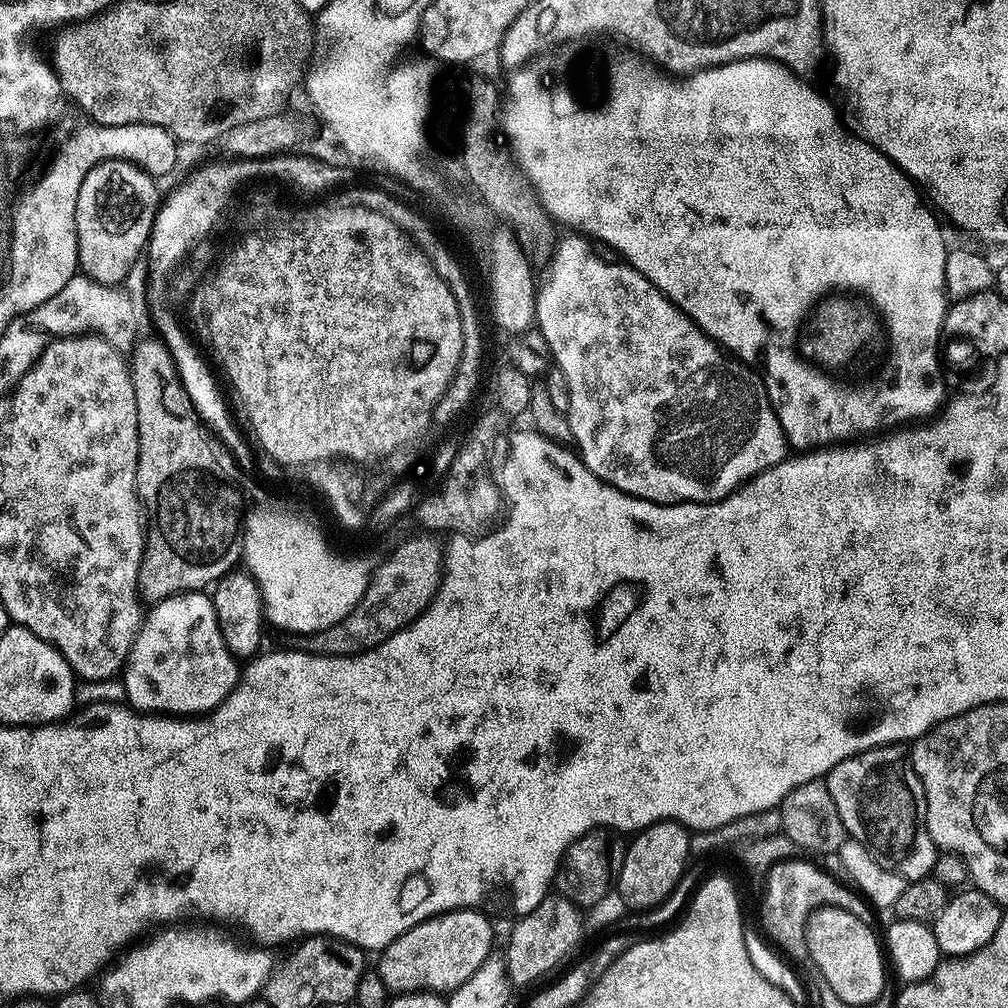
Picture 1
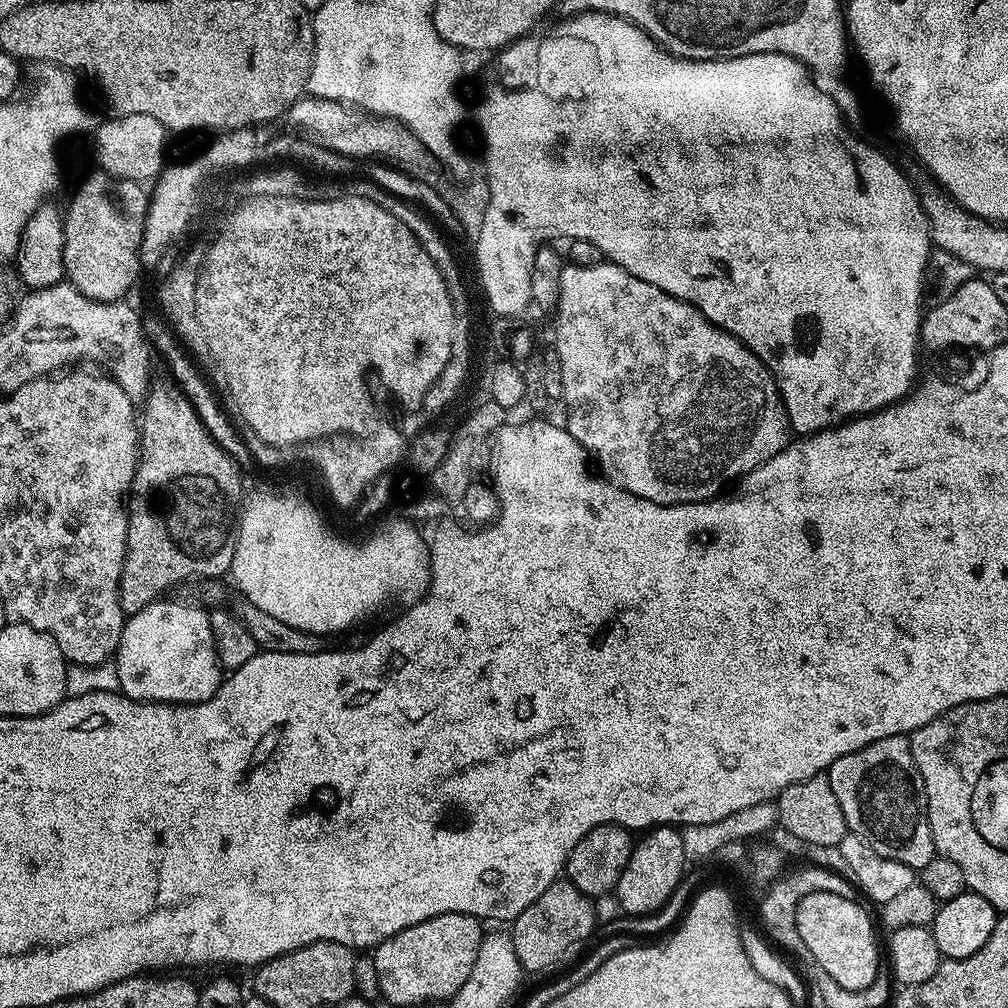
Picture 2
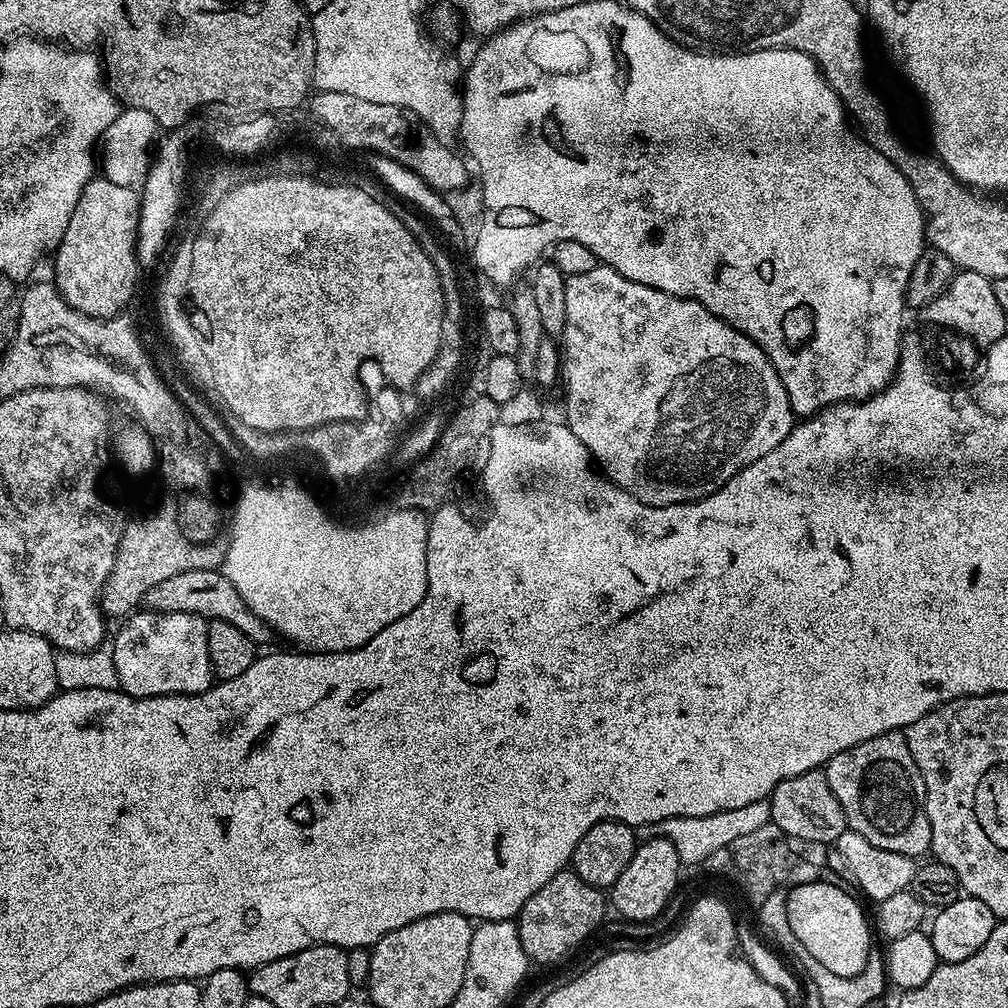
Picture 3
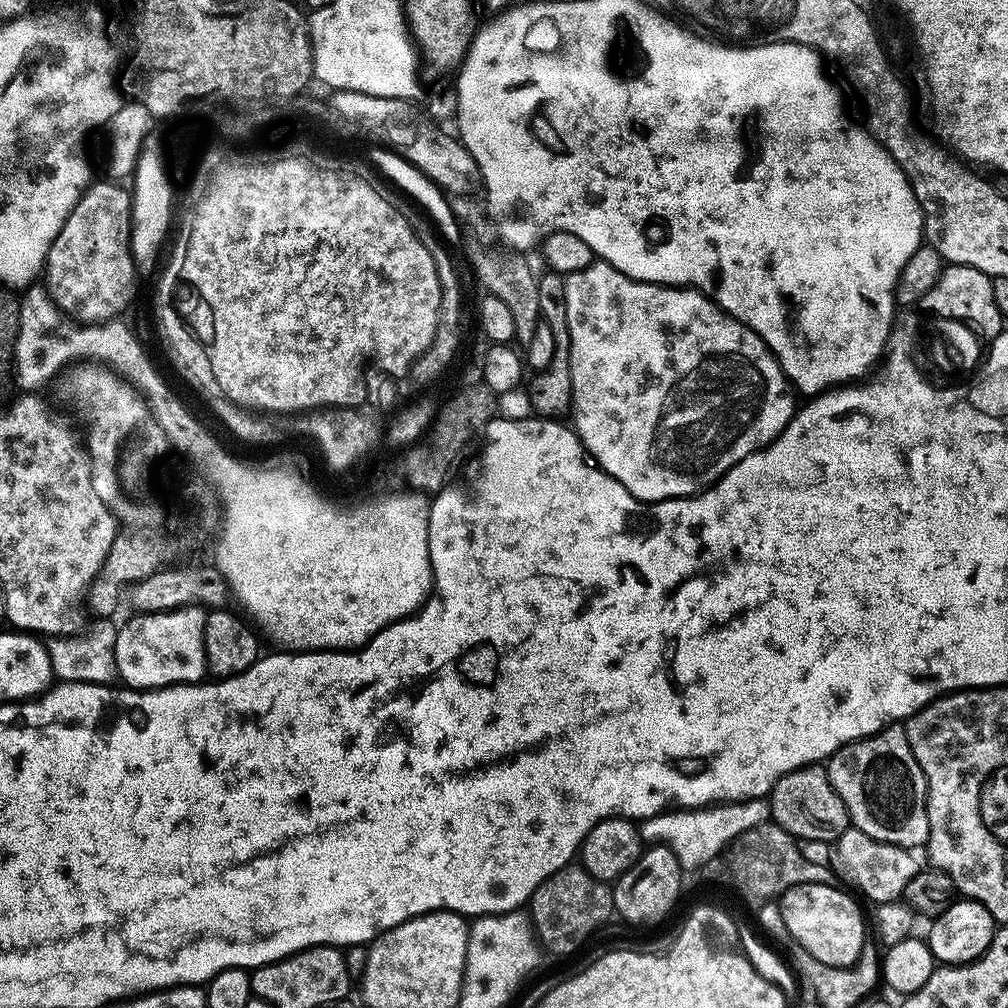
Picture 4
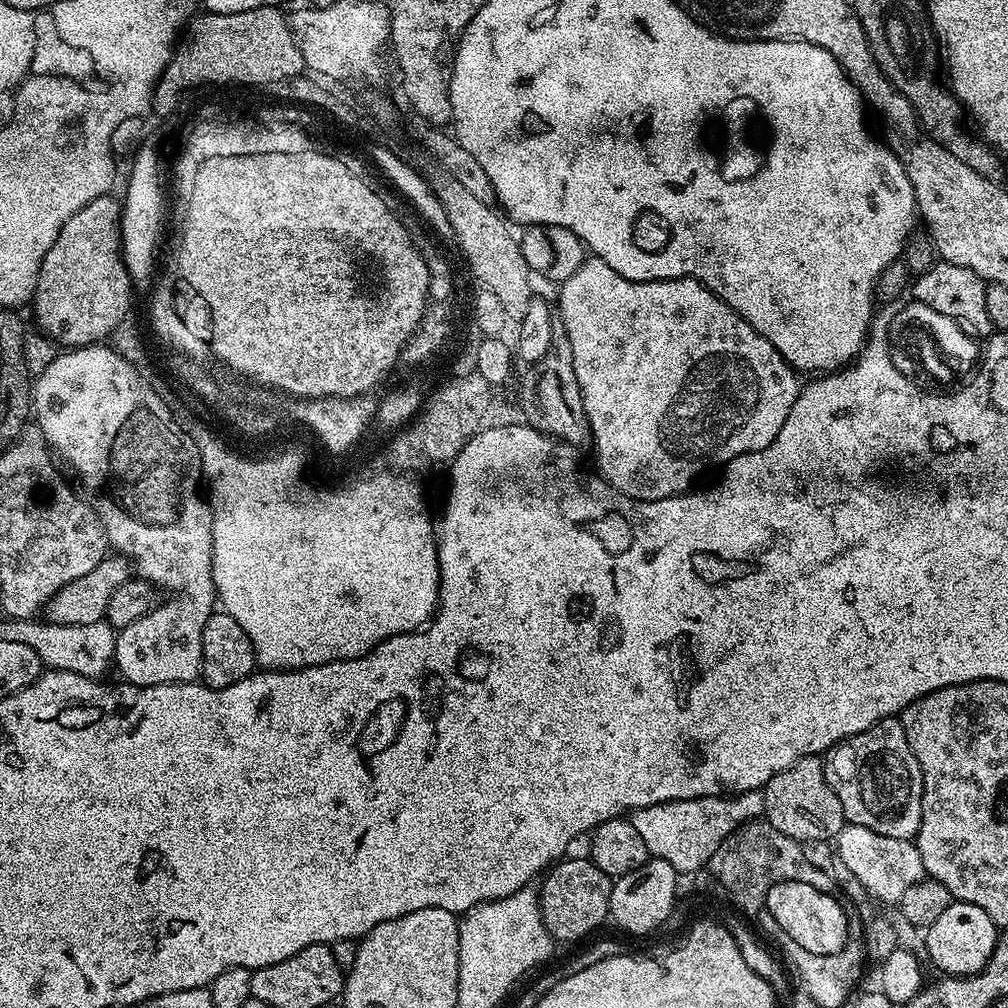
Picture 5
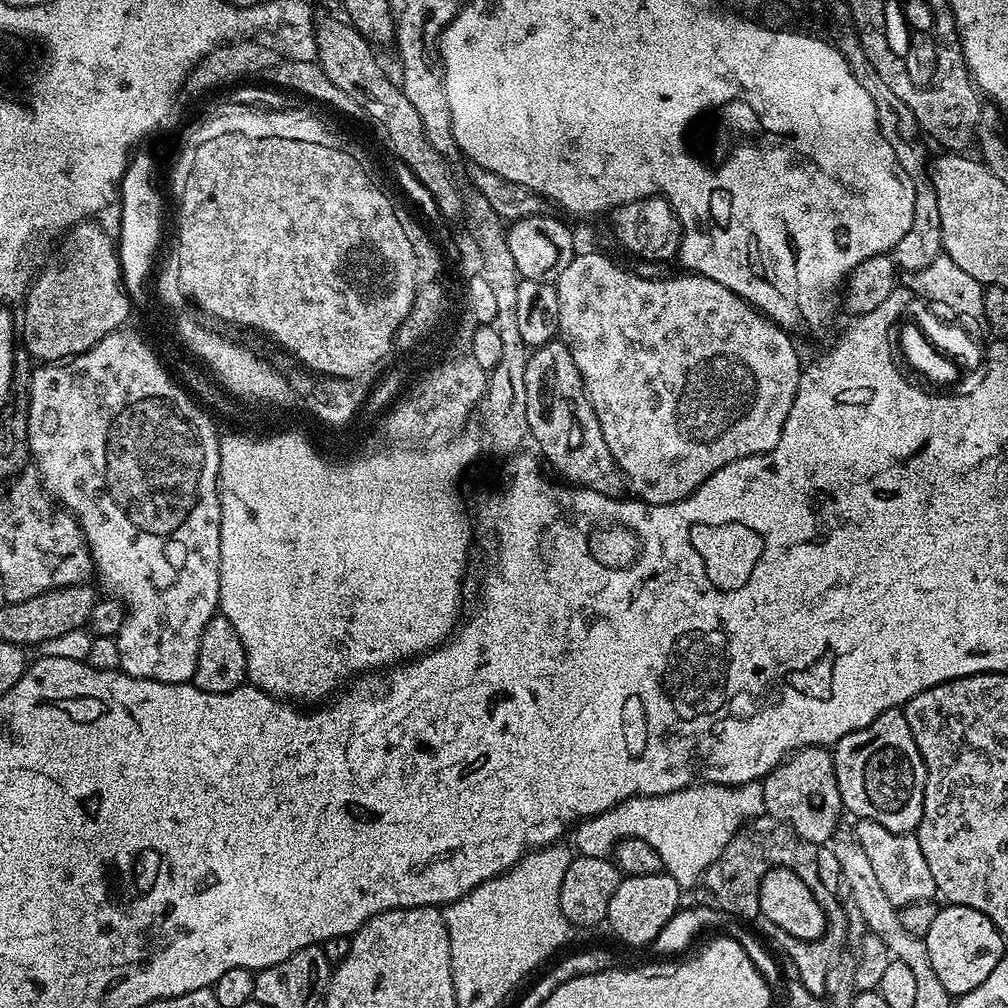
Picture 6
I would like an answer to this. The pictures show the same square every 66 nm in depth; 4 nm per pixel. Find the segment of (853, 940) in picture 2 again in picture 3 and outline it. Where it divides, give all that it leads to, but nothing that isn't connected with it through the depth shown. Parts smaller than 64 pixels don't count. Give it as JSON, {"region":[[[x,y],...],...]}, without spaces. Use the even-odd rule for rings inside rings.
{"region":[[[812,881],[809,884],[800,884],[789,887],[786,892],[786,910],[793,915],[792,928],[799,934],[801,940],[808,943],[808,948],[814,949],[816,956],[821,956],[823,964],[829,964],[832,972],[845,973],[856,971],[856,967],[864,964],[864,948],[874,940],[870,931],[870,920],[864,917],[860,904],[839,883],[826,881]]]}

